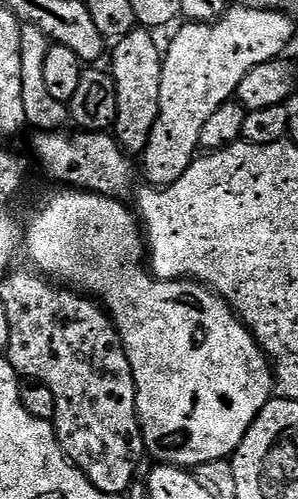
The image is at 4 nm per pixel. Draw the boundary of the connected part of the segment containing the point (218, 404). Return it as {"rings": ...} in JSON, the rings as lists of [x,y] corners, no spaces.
{"rings":[[[58,189],[58,192],[35,213],[30,219],[30,224],[26,227],[26,251],[30,254],[30,259],[39,267],[43,276],[57,281],[62,285],[69,285],[82,293],[93,294],[100,300],[101,306],[105,308],[111,319],[114,320],[114,328],[122,338],[122,344],[126,350],[128,361],[132,365],[134,374],[134,388],[136,389],[136,409],[138,410],[138,424],[142,427],[142,436],[146,442],[146,450],[151,456],[158,458],[159,464],[167,467],[185,467],[193,469],[204,465],[204,461],[220,461],[221,459],[230,459],[234,451],[244,441],[252,421],[264,409],[264,405],[271,399],[276,391],[276,375],[272,370],[271,360],[268,358],[258,340],[254,338],[246,324],[239,319],[236,312],[228,303],[222,300],[218,294],[193,279],[168,279],[165,281],[150,281],[147,285],[144,280],[138,276],[138,258],[144,255],[144,239],[141,234],[121,235],[114,231],[111,235],[106,235],[106,211],[114,211],[118,207],[119,200],[108,195],[99,195],[89,191],[80,191],[77,189]]]}

